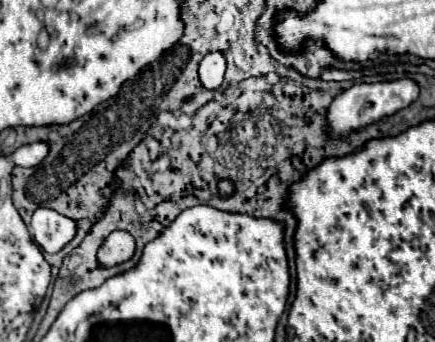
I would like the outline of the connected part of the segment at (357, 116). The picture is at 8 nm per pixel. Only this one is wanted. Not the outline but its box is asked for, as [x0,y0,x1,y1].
[327,79,419,137]

